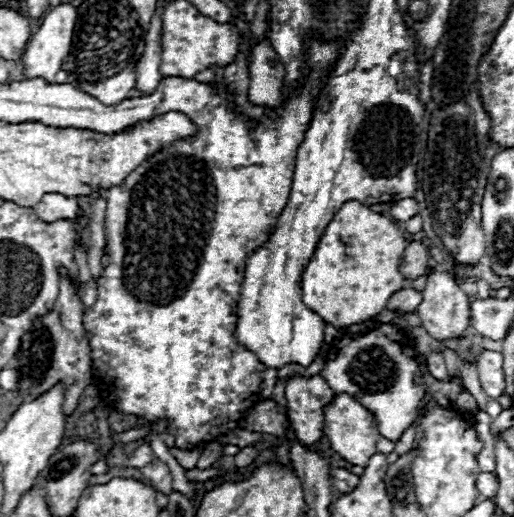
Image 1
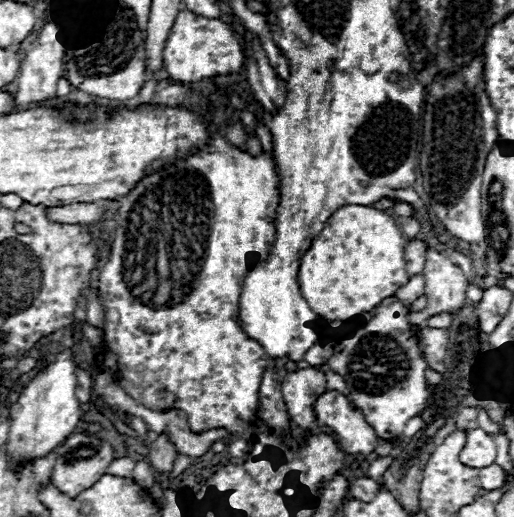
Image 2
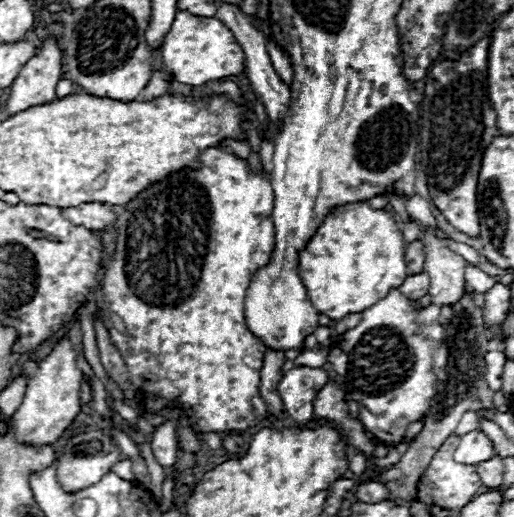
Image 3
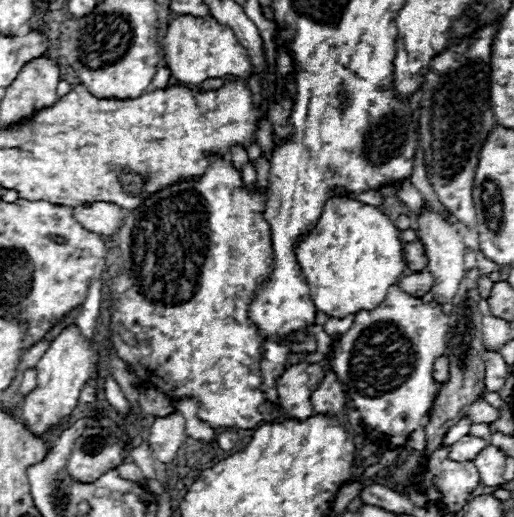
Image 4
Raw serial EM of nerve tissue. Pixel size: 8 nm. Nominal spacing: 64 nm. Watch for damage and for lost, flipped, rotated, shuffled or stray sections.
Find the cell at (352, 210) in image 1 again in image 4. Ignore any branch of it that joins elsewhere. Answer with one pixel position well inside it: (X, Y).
(353, 256)

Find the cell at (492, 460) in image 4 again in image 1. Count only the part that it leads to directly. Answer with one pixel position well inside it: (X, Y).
(488, 485)

